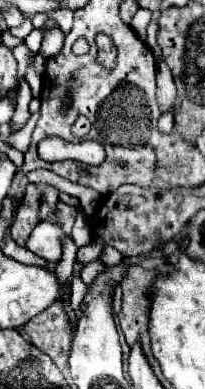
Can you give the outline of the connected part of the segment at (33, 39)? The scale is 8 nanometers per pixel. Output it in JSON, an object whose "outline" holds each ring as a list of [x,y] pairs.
{"outline":[[[47,18],[47,22],[45,22],[43,26],[33,28],[33,32],[25,38],[25,44],[27,44],[35,54],[39,52],[39,46],[41,46],[41,40],[43,40],[43,32],[45,32],[47,28],[51,28],[51,24],[55,24],[55,26],[57,26],[57,22],[55,22],[53,18]]]}

